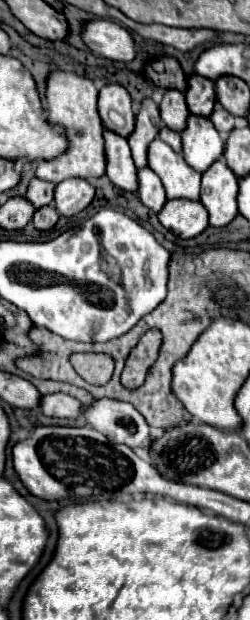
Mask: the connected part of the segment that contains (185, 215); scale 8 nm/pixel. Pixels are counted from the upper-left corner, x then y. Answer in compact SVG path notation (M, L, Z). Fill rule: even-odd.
M168 200L158 214L162 226L180 238L194 238L208 226L208 212L196 200Z

